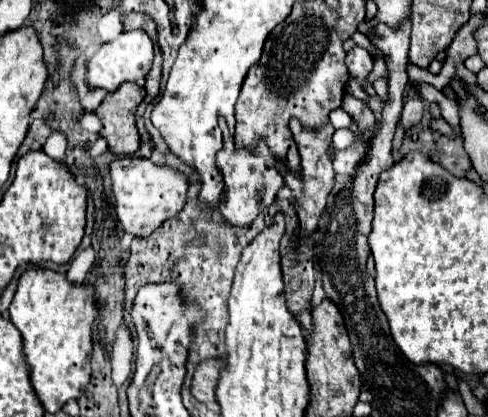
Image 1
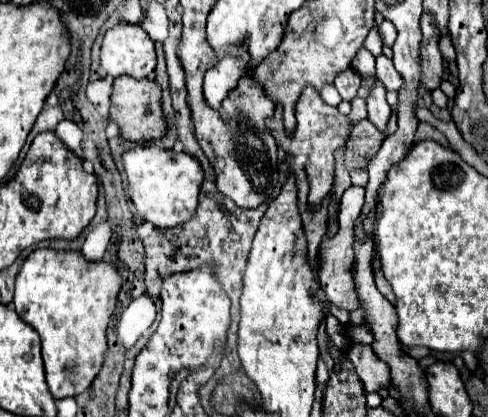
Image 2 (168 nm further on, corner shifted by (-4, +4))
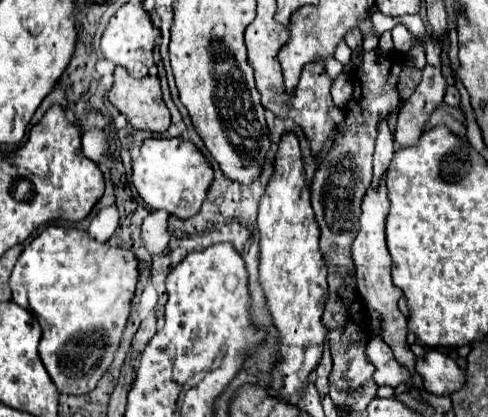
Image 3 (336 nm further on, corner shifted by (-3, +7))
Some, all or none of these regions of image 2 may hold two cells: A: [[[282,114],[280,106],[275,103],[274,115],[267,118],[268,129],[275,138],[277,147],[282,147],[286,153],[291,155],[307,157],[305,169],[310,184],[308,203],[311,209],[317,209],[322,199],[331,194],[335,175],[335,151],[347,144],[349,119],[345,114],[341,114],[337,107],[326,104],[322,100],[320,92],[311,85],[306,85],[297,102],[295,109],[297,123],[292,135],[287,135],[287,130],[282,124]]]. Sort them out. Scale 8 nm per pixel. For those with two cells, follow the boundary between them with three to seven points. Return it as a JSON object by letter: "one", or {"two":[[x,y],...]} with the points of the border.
{"A":"one"}

